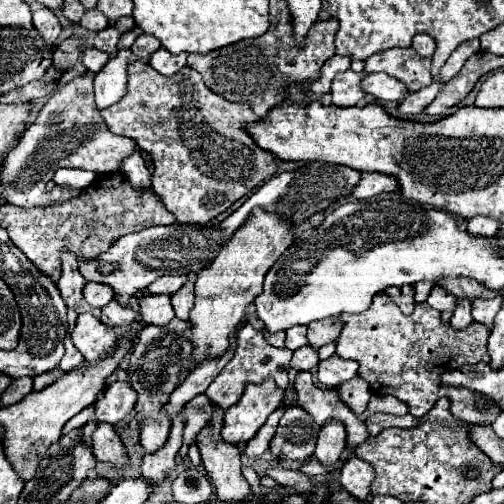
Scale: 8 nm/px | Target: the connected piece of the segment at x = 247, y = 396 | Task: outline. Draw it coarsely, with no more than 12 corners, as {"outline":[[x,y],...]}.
{"outline":[[273,380],[247,384],[225,410],[223,440],[249,442],[267,416],[283,404]]}

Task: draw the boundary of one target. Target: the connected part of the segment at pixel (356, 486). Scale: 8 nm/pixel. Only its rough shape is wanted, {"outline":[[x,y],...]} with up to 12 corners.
{"outline":[[355,454],[345,460],[339,482],[367,500],[375,468]]}

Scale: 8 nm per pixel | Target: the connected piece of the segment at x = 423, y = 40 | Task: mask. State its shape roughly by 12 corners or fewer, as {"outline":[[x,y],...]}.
{"outline":[[427,34],[413,36],[411,48],[421,58],[431,58],[435,40]]}

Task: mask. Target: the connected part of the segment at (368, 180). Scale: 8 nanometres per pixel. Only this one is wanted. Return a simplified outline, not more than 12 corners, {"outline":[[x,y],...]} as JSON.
{"outline":[[363,172],[351,194],[359,200],[395,192],[397,180]]}

